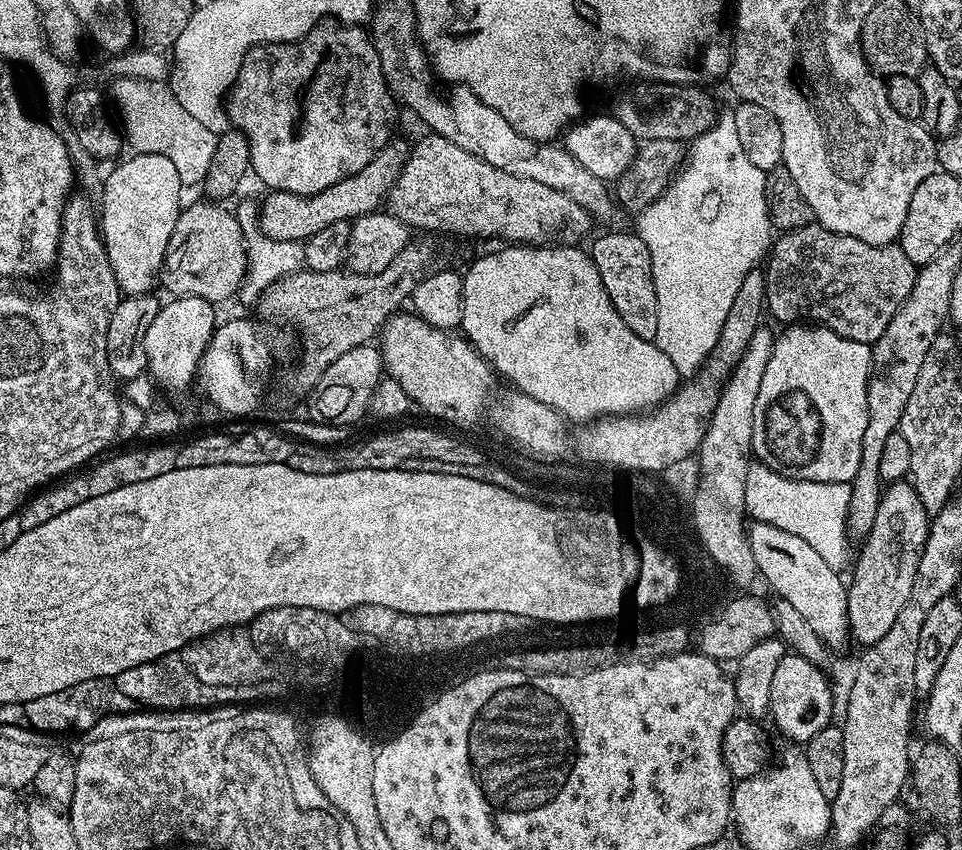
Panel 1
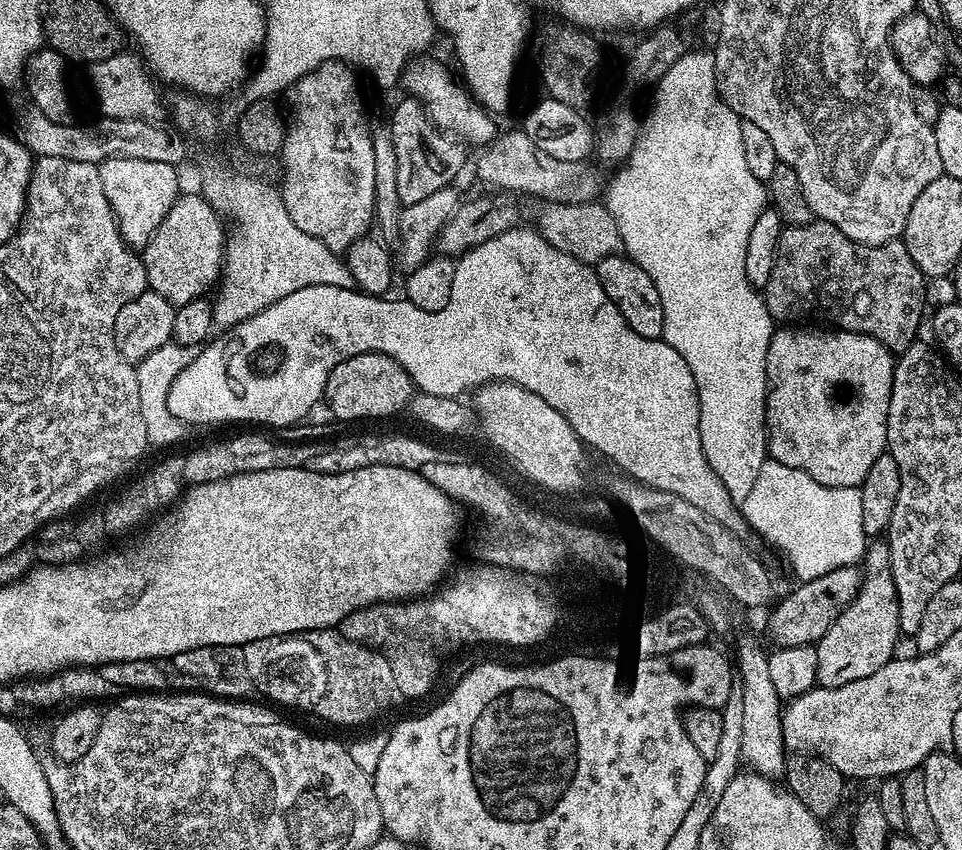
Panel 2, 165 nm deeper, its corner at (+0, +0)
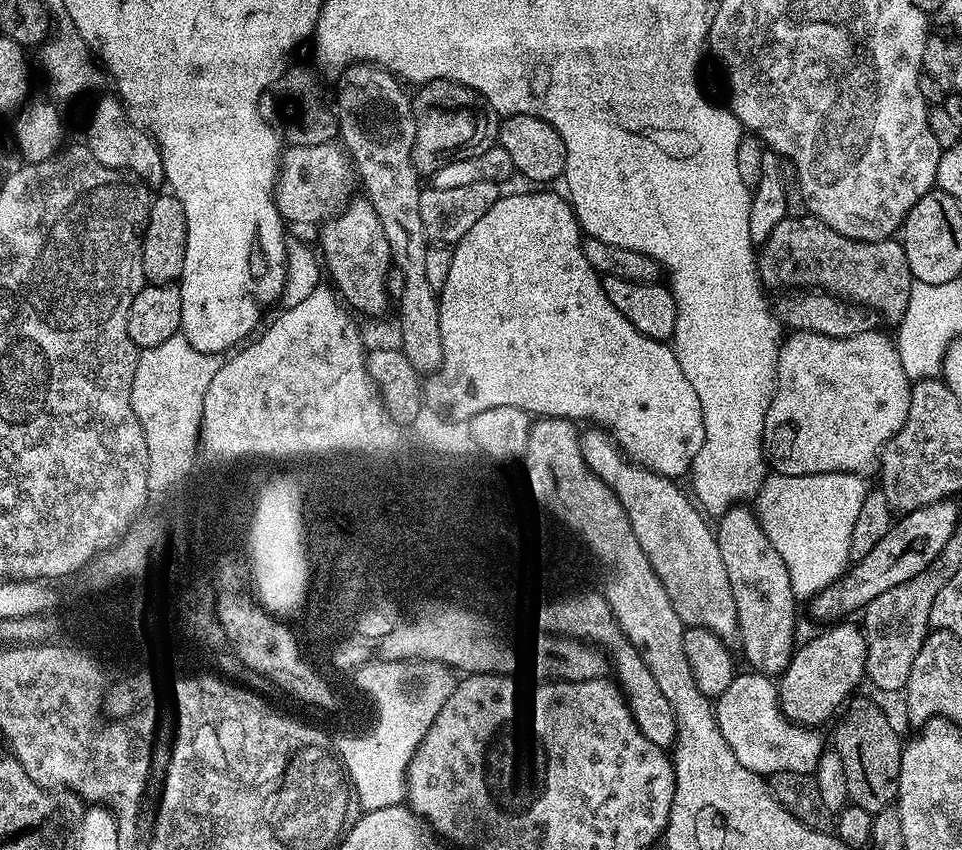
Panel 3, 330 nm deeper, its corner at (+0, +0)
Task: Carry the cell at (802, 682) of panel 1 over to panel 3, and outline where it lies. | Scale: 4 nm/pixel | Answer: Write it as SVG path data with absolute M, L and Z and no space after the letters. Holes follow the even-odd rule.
M751 507L732 508L727 514L719 517L714 531L738 610L739 637L744 640L747 667L763 672L765 676L779 677L791 662L794 645L797 643L798 601L790 586L786 562L782 562L782 554L774 550L770 538L766 538L760 525L760 517Z

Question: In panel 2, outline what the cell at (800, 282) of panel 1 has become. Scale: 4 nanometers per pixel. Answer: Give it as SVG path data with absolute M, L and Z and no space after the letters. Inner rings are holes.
M814 218L809 224L785 227L784 233L778 238L770 282L766 282L762 295L773 321L804 322L807 316L813 316L816 319L813 321L827 322L845 332L869 336L885 344L889 352L899 354L917 343L920 319L926 309L926 277L922 270L918 270L914 258L910 258L903 239L897 238L885 244L859 244L842 234L838 226Z

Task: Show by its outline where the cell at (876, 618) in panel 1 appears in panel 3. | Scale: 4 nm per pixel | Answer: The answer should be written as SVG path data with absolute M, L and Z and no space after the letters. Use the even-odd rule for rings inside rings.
M836 622L825 627L828 629L818 633L809 644L801 643L793 651L791 662L778 680L780 707L793 724L821 726L845 707L846 701L853 695L851 692L860 683L865 683L868 638L859 623L848 623L852 622Z

